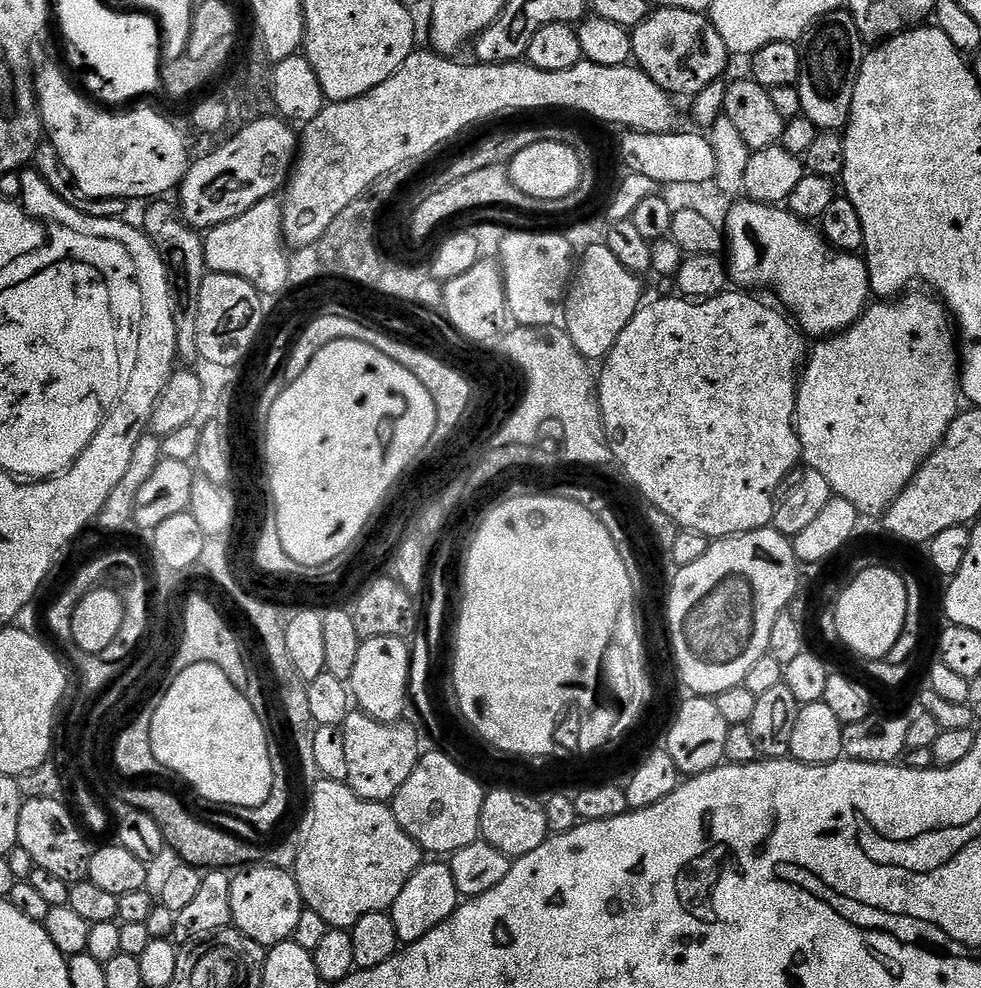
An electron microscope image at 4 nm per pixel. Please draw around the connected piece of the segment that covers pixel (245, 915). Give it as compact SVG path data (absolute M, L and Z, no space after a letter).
M249 866L232 876L230 910L232 924L246 938L254 938L265 950L292 938L294 926L304 913L304 899L296 885L295 875L287 868Z

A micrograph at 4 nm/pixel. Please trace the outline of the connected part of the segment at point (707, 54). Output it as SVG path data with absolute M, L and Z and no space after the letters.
M656 8L642 22L642 26L631 29L632 60L661 90L673 97L693 98L715 80L721 79L728 68L730 53L722 34L713 26L705 13Z

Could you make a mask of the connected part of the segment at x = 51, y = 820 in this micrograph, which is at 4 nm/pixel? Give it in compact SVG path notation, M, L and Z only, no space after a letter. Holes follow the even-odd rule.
M56 798L25 799L22 810L18 814L16 843L22 850L27 850L35 867L55 874L58 878L62 878L62 882L71 886L88 879L88 867L93 849L88 848L87 838L89 839L89 837L82 831L73 809L71 807L68 809L66 805L59 804L59 802L60 800ZM71 811L74 817L72 817Z

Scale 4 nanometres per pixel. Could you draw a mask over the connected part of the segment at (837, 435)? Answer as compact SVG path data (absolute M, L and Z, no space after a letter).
M927 291L915 292L889 299L887 302L873 303L864 309L864 315L846 331L813 343L800 373L800 382L796 390L796 433L800 439L800 455L803 463L809 468L818 468L822 478L830 482L833 493L846 498L846 502L850 502L865 517L876 515L879 517L888 511L890 505L898 498L900 491L911 482L916 471L924 465L929 454L944 440L946 430L954 423L962 408L961 358L954 321L948 309L944 307L943 300Z

